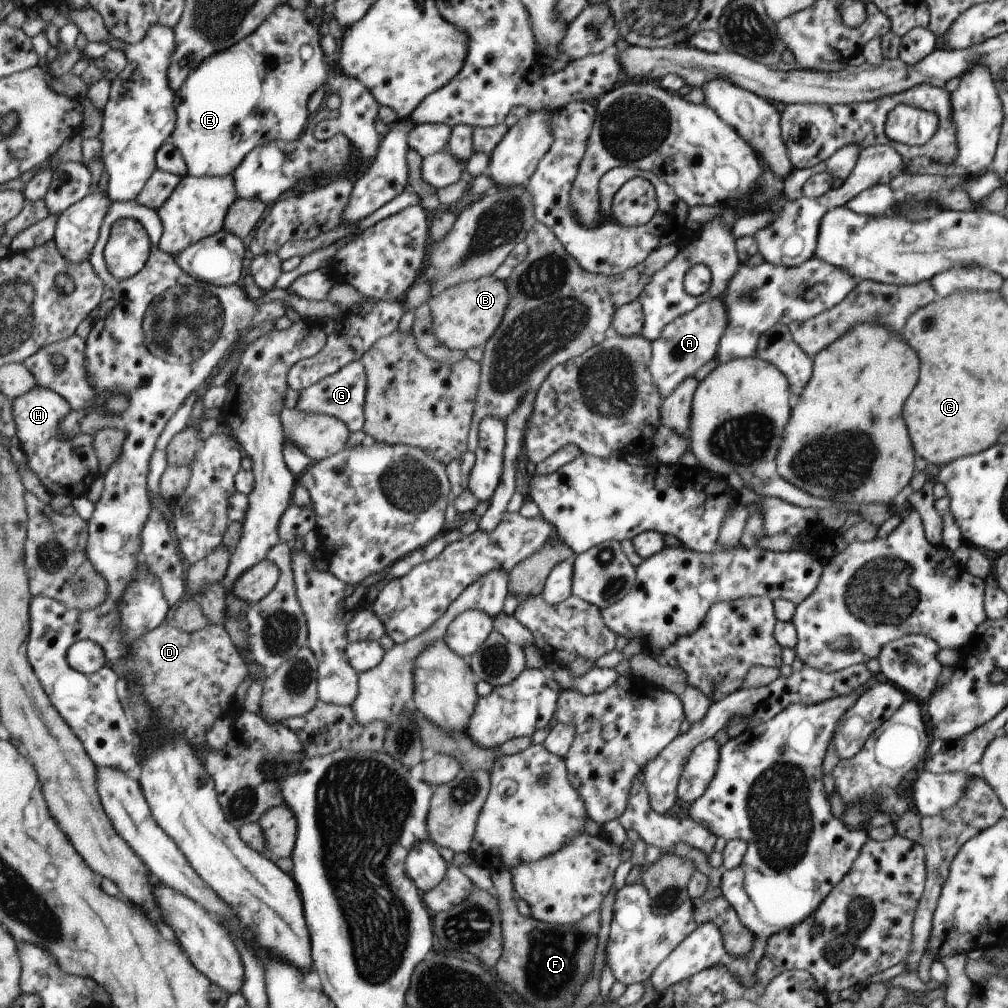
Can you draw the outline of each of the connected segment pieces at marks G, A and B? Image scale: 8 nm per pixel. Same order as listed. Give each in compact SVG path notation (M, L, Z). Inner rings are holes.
M353 361L347 364L345 368L339 370L339 372L327 376L327 378L321 380L321 382L299 393L299 401L294 409L303 410L303 412L307 412L307 414L335 416L335 418L339 418L339 420L347 423L349 432L358 432L362 430L364 423L363 403L365 388L365 369L359 361Z
M721 297L711 298L697 305L689 313L674 318L662 329L657 340L652 344L650 360L650 374L664 397L669 395L687 377L693 374L717 354L717 346L726 332L728 320L728 307Z
M491 276L477 280L459 282L432 295L428 300L431 314L431 330L437 345L466 351L475 346L482 347L496 332L510 304L510 292L503 279Z

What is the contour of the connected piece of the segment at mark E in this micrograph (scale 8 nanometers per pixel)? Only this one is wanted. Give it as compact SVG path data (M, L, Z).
M285 2L275 12L271 12L271 16L253 35L245 37L231 48L212 54L190 74L186 84L176 92L178 128L171 136L171 142L185 157L189 175L199 178L233 175L246 160L247 154L255 148L273 142L297 141L302 137L305 124L309 124L307 102L319 88L330 88L331 93L338 94L340 106L337 109L337 118L325 118L323 122L315 124L315 138L324 141L337 133L346 134L350 142L355 144L356 160L359 161L361 174L363 173L375 158L381 139L381 135L375 131L379 104L362 82L357 82L341 69L335 70L331 66L320 42L318 26L311 23L305 10L293 9Z

